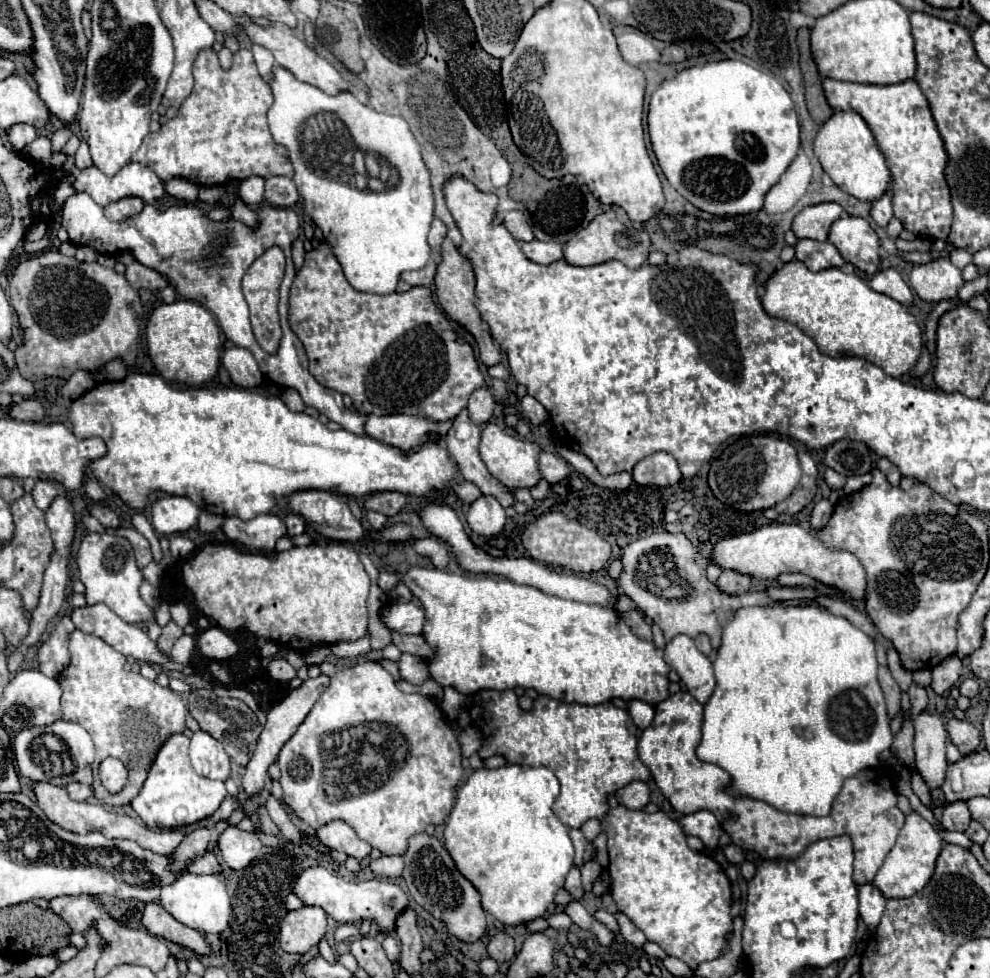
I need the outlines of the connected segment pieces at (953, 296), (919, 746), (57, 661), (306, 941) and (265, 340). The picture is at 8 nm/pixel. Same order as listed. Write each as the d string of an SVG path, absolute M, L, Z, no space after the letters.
M936 258L930 264L918 264L912 268L910 286L924 302L938 304L948 300L958 306L958 290L964 286L964 278L962 270L948 258Z
M920 712L914 718L916 768L928 788L942 786L946 772L946 728L938 714Z
M64 616L48 640L40 646L38 650L38 662L40 662L40 672L44 672L50 678L56 678L68 664L70 664L70 654L68 654L68 636L74 632L74 624L68 616Z
M302 906L286 914L280 926L280 946L290 954L306 954L326 934L326 912L316 906Z
M274 246L270 250L266 250L260 258L254 260L254 264L248 268L248 272L244 274L244 280L242 280L244 298L250 306L252 330L254 330L258 344L266 352L276 352L278 342L282 338L282 330L280 330L280 322L278 322L278 288L280 288L282 278L284 278L284 254L278 246Z

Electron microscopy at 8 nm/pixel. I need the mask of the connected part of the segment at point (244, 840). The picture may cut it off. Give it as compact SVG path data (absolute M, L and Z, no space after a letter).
M230 826L220 834L216 846L220 848L222 858L230 868L242 870L258 856L262 842L254 832L244 832L236 826Z

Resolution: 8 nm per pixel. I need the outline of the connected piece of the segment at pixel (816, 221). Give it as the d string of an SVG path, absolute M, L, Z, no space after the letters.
M814 204L804 208L792 222L792 232L798 238L810 238L824 242L828 238L828 230L834 220L838 220L844 214L844 208L840 204Z

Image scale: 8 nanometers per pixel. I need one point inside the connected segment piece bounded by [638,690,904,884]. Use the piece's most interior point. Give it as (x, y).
(865, 809)

